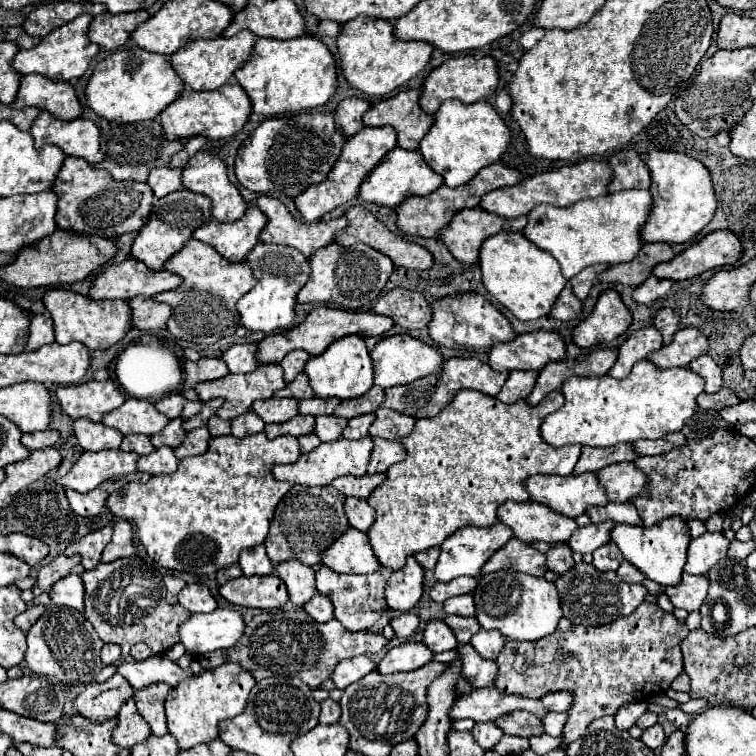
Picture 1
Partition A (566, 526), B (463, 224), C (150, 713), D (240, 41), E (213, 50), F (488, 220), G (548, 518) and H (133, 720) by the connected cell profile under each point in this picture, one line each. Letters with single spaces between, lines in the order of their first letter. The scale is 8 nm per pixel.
A G
B F
C
D E
H

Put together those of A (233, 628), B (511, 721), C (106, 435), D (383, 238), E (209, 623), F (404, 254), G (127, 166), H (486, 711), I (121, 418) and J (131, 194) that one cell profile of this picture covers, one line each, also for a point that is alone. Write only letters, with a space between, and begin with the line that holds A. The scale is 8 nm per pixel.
A E
B
C
D F
G
H
I
J

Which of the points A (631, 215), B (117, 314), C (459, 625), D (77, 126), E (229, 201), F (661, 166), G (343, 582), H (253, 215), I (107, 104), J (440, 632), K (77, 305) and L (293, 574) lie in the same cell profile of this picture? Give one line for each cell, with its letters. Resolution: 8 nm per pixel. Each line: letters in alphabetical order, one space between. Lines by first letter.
A
B K
C
D
E
F
G
H
I
J
L

